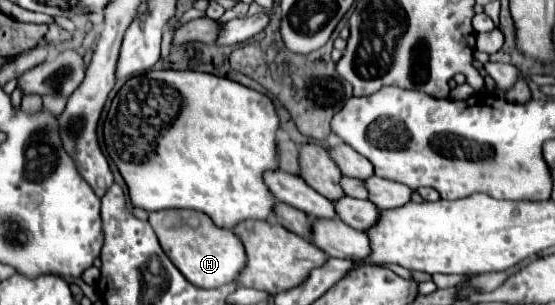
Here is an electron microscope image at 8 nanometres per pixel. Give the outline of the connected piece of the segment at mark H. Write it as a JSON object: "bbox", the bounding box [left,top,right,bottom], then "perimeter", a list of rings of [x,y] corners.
{"bbox":[148,210,246,288],"perimeter":[[[158,210],[158,212],[152,212],[148,216],[148,222],[154,228],[154,232],[160,240],[160,246],[166,252],[166,256],[172,260],[172,264],[176,264],[176,268],[186,276],[186,280],[198,288],[218,288],[218,286],[224,286],[228,282],[234,282],[238,278],[238,272],[246,264],[246,252],[244,252],[242,242],[230,230],[218,228],[202,212],[196,212],[196,210]]]}

